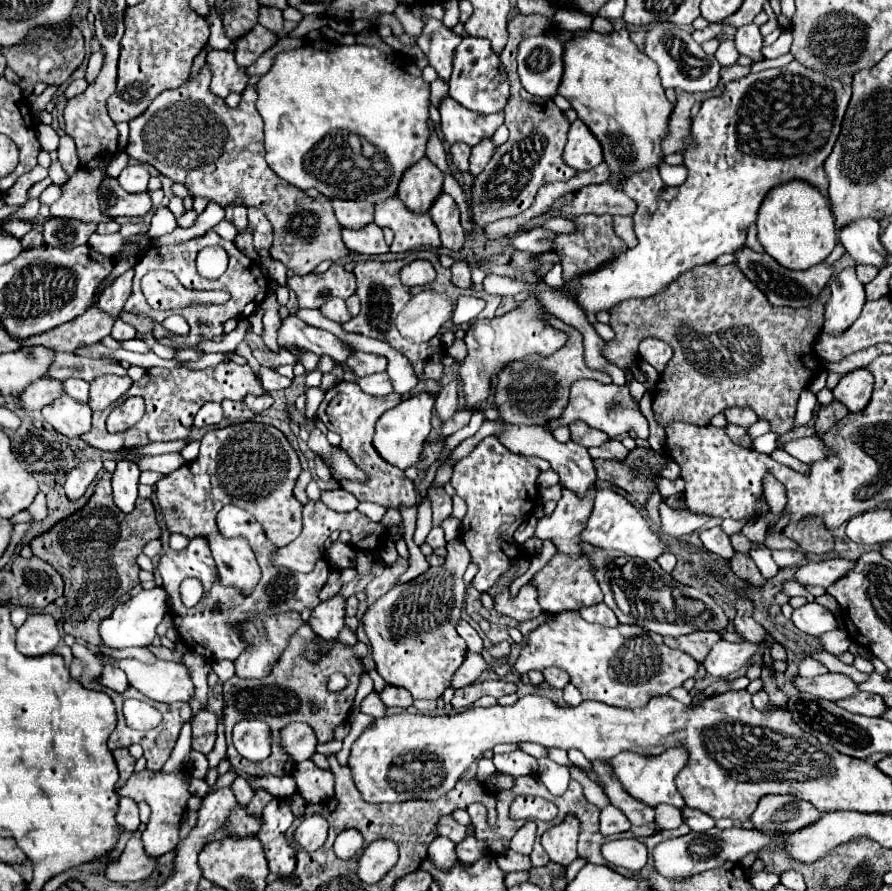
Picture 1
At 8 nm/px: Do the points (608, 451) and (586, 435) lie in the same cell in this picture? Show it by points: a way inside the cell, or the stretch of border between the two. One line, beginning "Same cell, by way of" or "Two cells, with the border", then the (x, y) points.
Two cells, with the border (588, 449), (603, 445), (609, 439)

